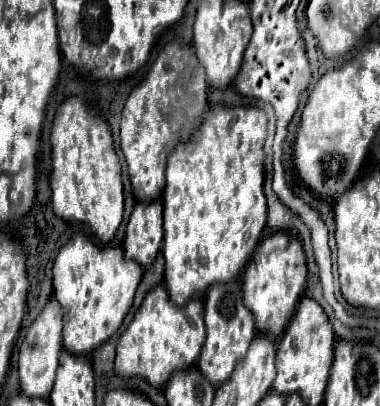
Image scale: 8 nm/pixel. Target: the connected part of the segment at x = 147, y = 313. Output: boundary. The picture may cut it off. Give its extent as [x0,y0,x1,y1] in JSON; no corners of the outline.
[114,285,206,389]

